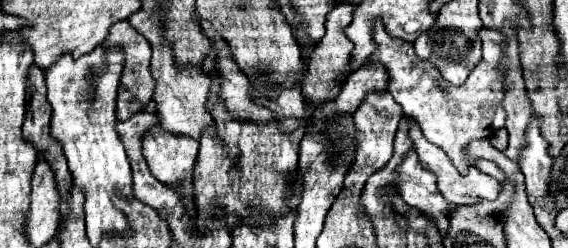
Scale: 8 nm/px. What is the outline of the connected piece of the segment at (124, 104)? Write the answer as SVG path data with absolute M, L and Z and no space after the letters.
M128 20L116 22L110 28L108 38L104 40L106 46L122 46L125 56L124 70L122 70L122 78L120 78L120 86L118 86L118 108L116 108L116 116L118 120L126 120L126 116L132 116L134 112L140 112L146 108L146 104L152 100L152 92L154 92L154 78L150 74L150 44L140 32L136 32Z

